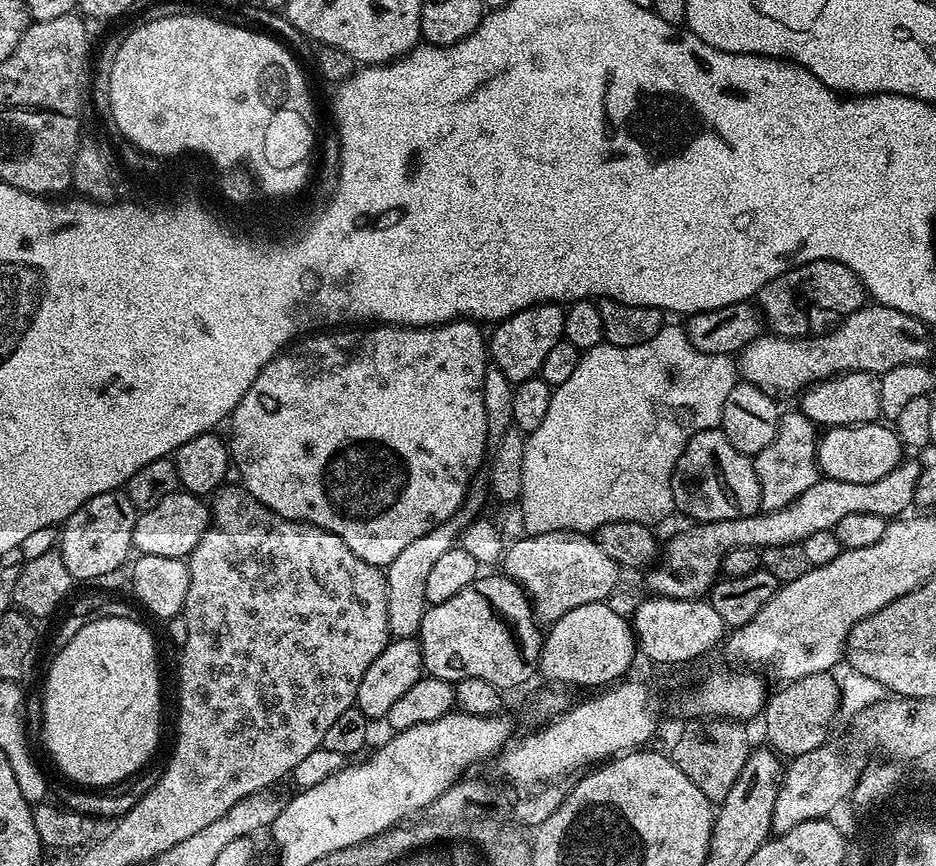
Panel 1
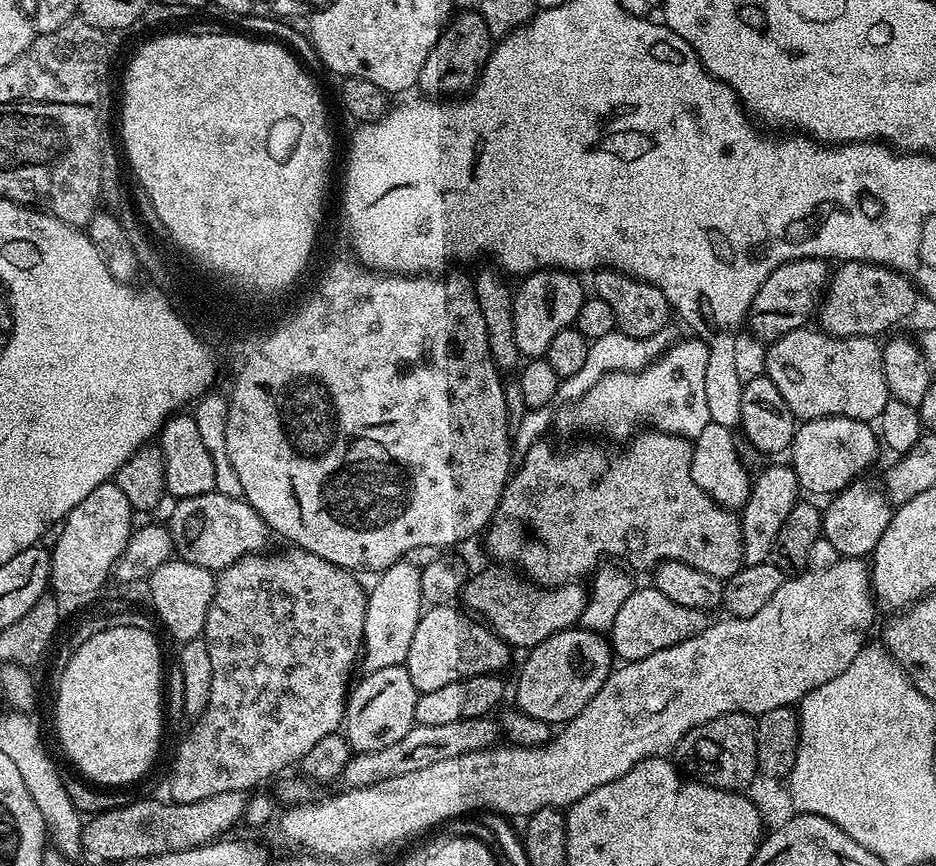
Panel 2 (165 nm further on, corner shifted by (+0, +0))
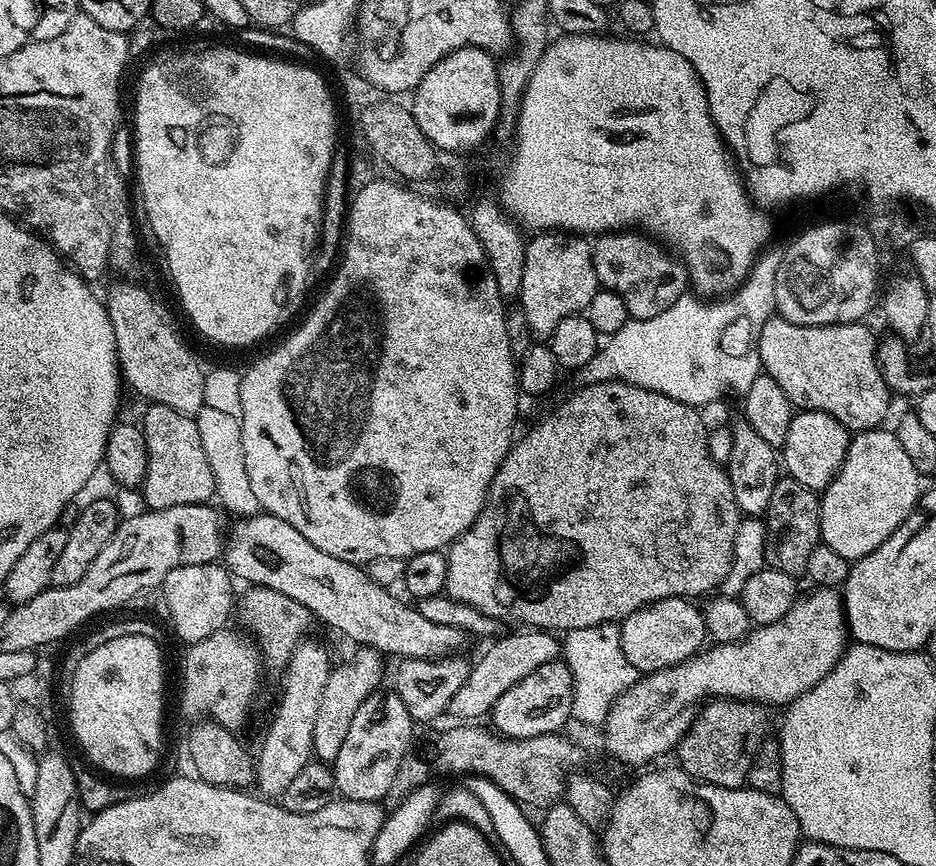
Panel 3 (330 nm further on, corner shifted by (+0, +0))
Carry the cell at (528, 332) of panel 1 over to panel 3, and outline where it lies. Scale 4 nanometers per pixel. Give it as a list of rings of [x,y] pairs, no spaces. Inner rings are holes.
[[[549,230],[533,235],[524,249],[526,266],[522,266],[518,308],[524,313],[533,337],[549,338],[562,318],[583,314],[586,306],[590,306],[590,298],[594,298],[600,288],[594,274],[592,244],[579,234]]]

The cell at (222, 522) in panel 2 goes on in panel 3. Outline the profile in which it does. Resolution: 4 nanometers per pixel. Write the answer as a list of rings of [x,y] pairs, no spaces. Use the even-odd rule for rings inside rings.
[[[255,514],[235,522],[227,533],[222,553],[223,563],[233,577],[294,598],[294,602],[306,606],[319,623],[321,620],[329,624],[334,631],[353,640],[353,645],[377,648],[388,658],[442,660],[446,656],[460,656],[470,643],[467,632],[454,626],[438,626],[422,618],[415,606],[403,604],[395,591],[372,580],[363,567],[342,562],[342,558],[318,550],[314,542],[306,542],[290,522],[267,514]]]

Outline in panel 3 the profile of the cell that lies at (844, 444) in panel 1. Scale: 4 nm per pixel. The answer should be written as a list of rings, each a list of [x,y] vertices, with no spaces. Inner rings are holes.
[[[797,411],[790,422],[790,430],[786,430],[786,442],[782,449],[782,468],[802,486],[813,490],[823,490],[838,474],[844,465],[850,433],[830,414],[821,412]]]

